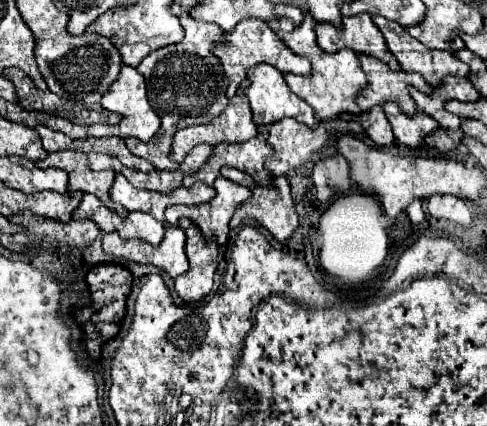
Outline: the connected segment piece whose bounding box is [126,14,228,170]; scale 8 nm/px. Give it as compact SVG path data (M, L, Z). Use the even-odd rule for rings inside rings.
M176 14L176 16L180 18L182 28L186 30L184 40L148 54L138 66L138 72L146 78L150 104L154 112L160 116L162 126L156 132L156 138L152 138L152 142L126 138L128 150L140 158L146 158L158 170L178 168L178 164L170 160L172 140L174 140L176 130L186 128L186 126L196 126L196 124L208 124L228 104L228 98L226 98L228 78L226 78L220 58L212 54L212 48L218 44L216 38L222 38L224 32L220 30L220 26L210 24L210 22L198 22L190 14Z

